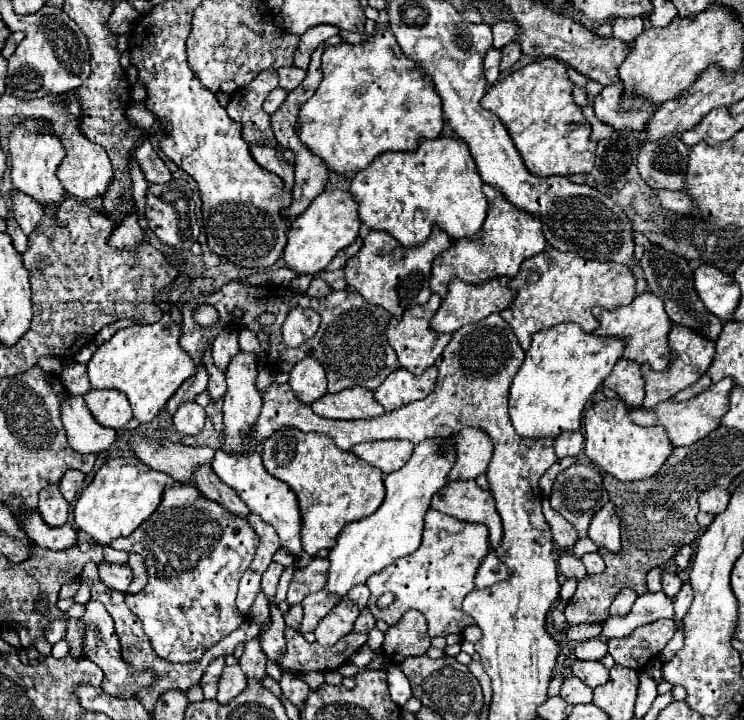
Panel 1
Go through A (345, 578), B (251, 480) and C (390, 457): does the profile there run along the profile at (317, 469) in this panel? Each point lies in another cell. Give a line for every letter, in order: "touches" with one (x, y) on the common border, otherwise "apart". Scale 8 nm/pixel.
A: touches (363, 517)
B: touches (292, 491)
C: touches (367, 463)

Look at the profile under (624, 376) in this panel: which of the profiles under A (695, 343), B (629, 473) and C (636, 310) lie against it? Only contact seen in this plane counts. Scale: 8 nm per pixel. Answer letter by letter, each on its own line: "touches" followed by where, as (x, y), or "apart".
A: touches (643, 384)
B: touches (624, 401)
C: touches (632, 359)

